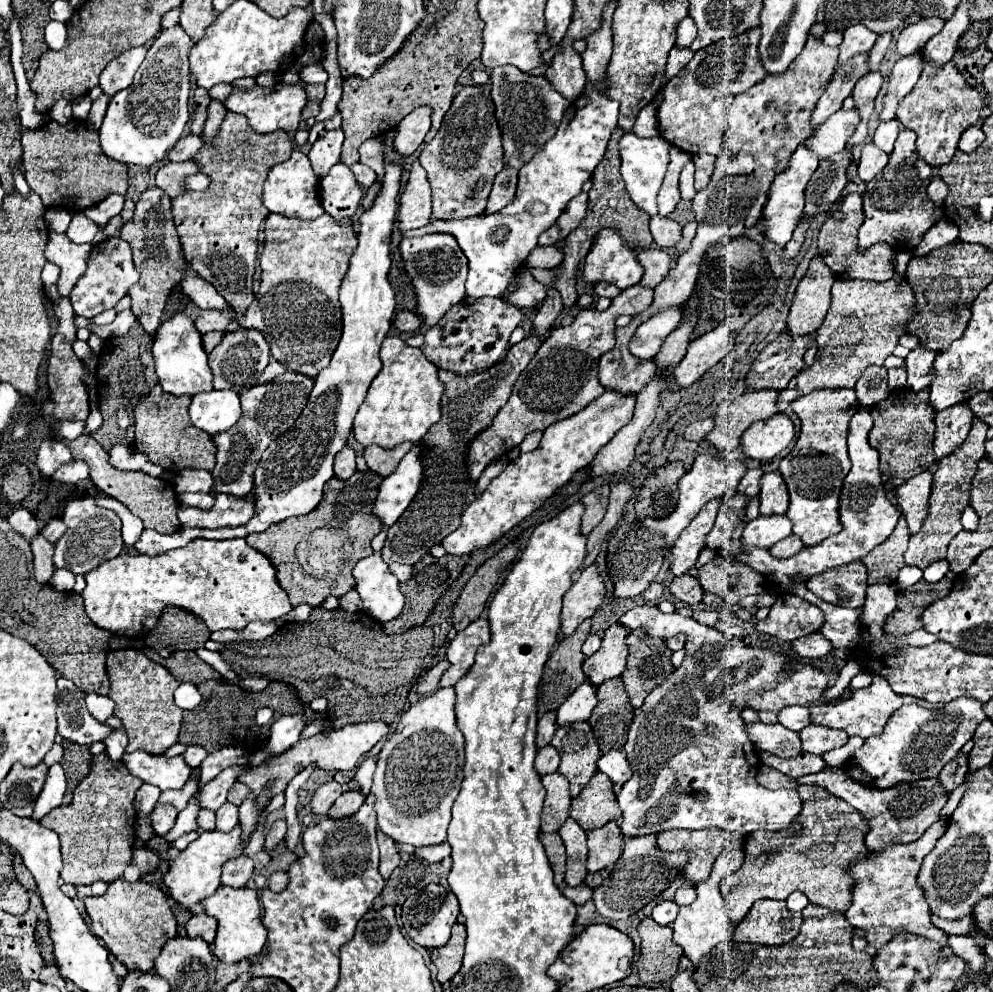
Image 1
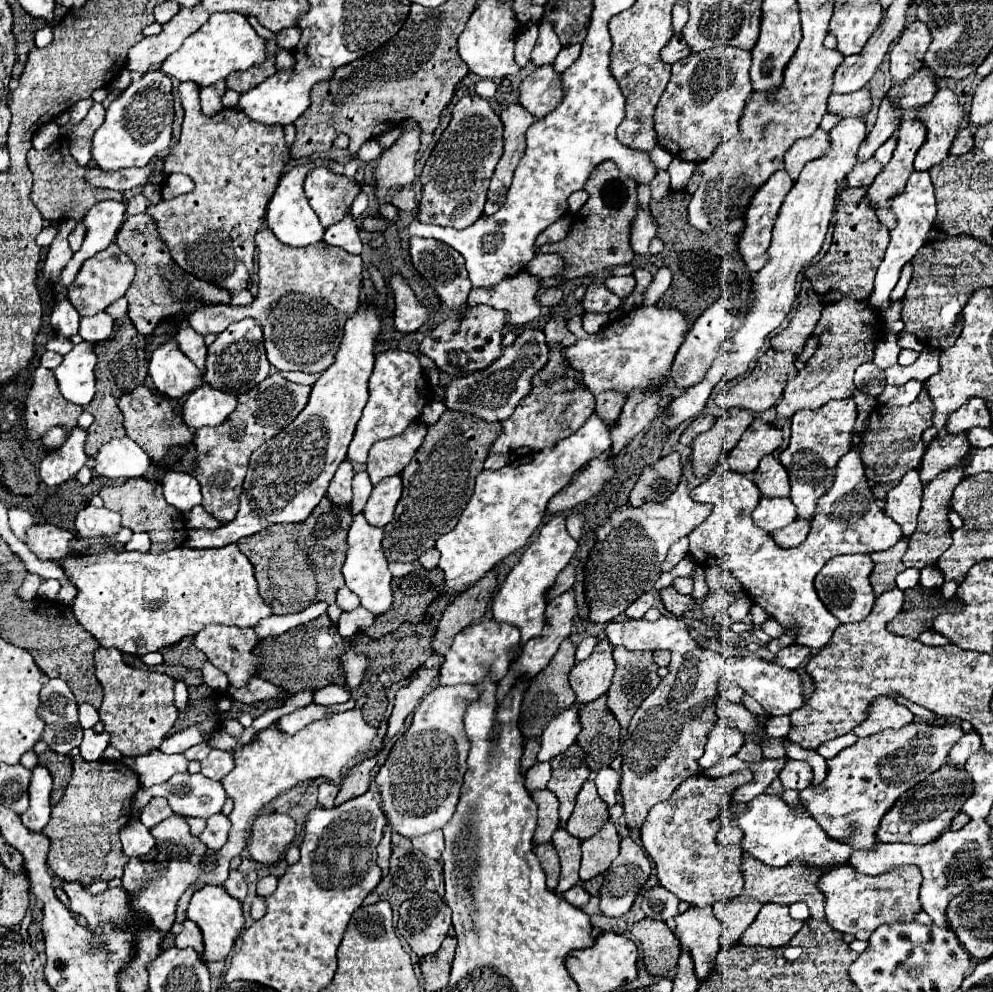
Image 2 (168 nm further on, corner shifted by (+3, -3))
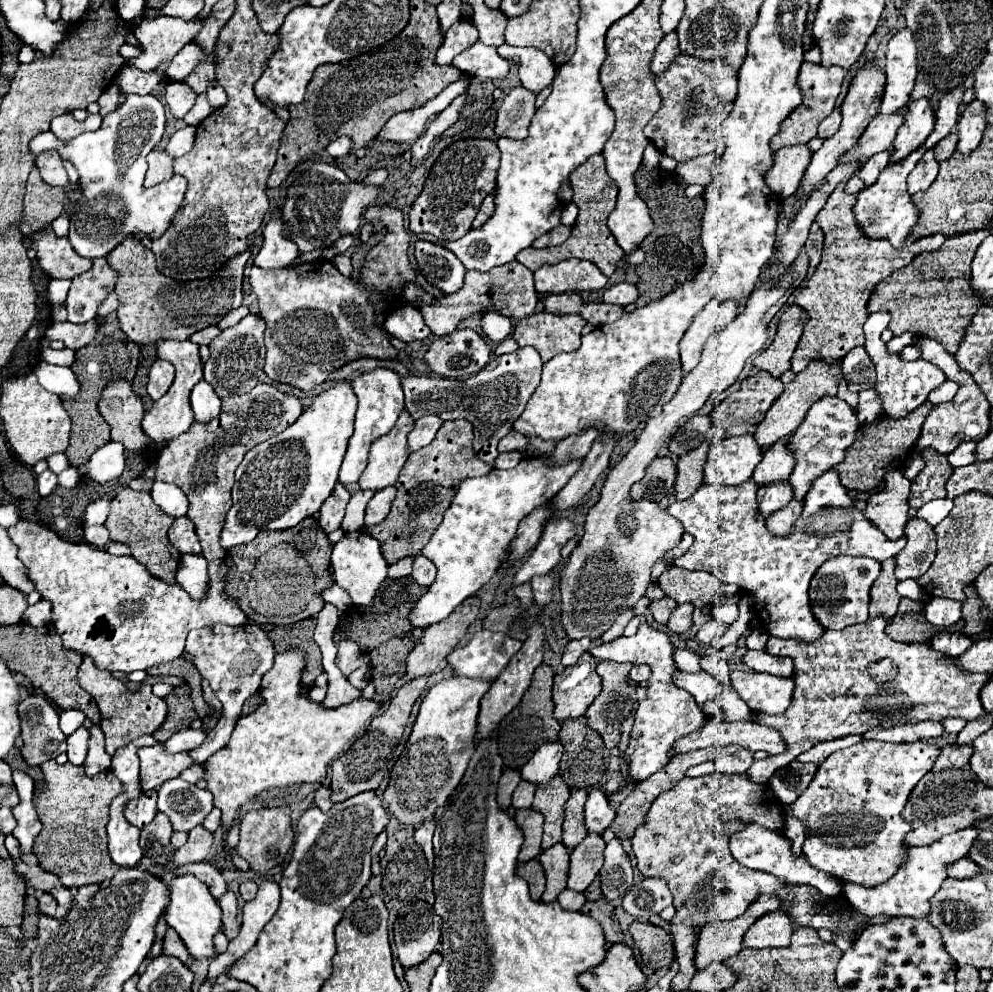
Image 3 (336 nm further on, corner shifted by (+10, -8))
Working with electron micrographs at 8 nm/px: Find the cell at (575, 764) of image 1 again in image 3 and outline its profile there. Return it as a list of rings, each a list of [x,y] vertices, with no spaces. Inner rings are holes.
[[[558,777],[546,789],[538,789],[532,809],[544,815],[544,839],[542,849],[556,845],[562,837],[562,821],[564,821],[564,803],[570,797],[568,785]]]

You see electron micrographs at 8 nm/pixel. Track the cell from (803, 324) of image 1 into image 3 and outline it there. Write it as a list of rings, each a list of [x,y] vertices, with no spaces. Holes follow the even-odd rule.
[[[788,305],[778,321],[778,331],[774,341],[754,359],[754,367],[760,371],[762,369],[768,371],[772,377],[780,377],[784,371],[788,371],[804,323],[806,323],[806,311],[798,305]]]

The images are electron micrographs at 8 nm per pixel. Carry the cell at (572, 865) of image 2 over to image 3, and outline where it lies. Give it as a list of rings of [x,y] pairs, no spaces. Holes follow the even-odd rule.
[[[556,843],[550,849],[546,849],[538,859],[540,859],[544,873],[546,873],[546,891],[542,895],[542,901],[550,903],[558,897],[558,893],[562,889],[566,889],[570,853],[562,843]]]

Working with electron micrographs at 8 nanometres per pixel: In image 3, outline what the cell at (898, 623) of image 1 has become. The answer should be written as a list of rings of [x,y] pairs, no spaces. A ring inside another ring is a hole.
[[[902,599],[896,617],[886,625],[886,633],[902,643],[930,643],[940,627],[934,627],[924,617],[924,603]]]

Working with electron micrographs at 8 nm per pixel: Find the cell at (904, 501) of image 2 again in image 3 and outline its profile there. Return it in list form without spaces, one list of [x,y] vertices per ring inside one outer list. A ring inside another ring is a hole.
[[[890,471],[884,477],[886,487],[866,501],[864,515],[870,523],[874,523],[890,541],[904,535],[904,527],[908,523],[908,493],[910,481],[902,471]]]

